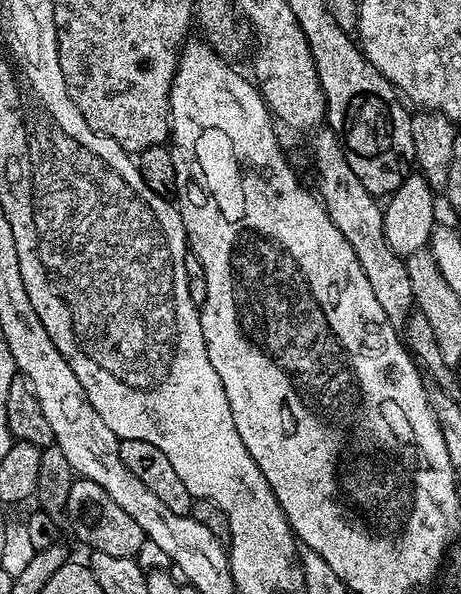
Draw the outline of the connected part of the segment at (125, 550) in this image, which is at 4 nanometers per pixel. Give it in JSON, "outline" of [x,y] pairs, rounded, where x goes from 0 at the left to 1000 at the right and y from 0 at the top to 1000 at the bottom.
{"outline":[[[165,805],[141,859],[161,901],[204,929],[252,936],[254,939],[295,939],[319,909],[312,894],[273,862],[262,857],[223,820],[200,808]]]}

